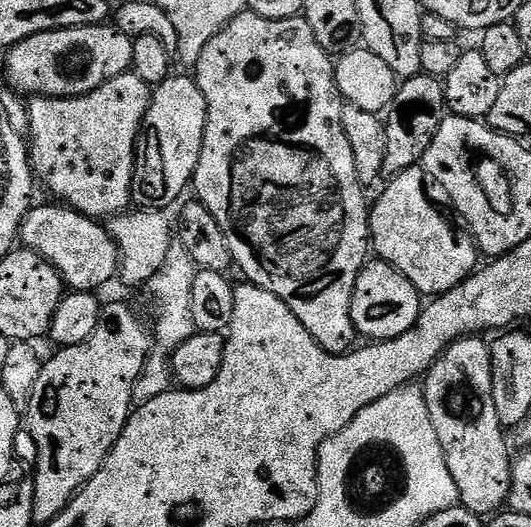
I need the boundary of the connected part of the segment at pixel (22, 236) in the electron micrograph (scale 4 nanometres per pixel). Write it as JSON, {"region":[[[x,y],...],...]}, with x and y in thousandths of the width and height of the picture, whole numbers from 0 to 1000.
{"region":[[[100,387],[102,391],[66,389],[49,404],[49,416],[34,436],[34,450],[47,472],[68,478],[90,501],[105,509],[105,516],[117,526],[119,537],[139,554],[185,554],[190,543],[200,543],[217,531],[218,514],[224,510],[222,474],[205,452],[198,427],[190,419],[166,414],[158,406],[134,398],[122,387]]]}

